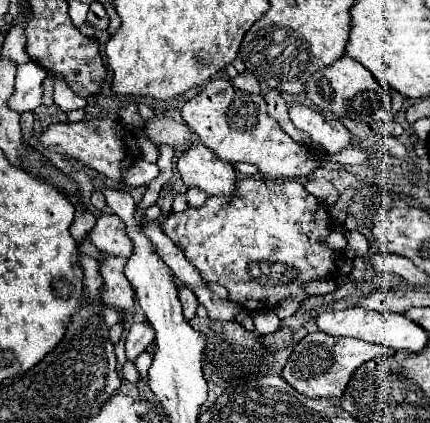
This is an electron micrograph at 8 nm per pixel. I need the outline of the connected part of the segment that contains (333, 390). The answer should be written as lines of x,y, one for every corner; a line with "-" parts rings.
324,331
308,333
292,351
288,357
288,363
282,371
282,377
300,393
308,397
340,397
352,377
352,373
366,361
380,357
380,355
394,355
392,349
380,347
376,343
366,343
360,339
348,339
348,337
332,337

